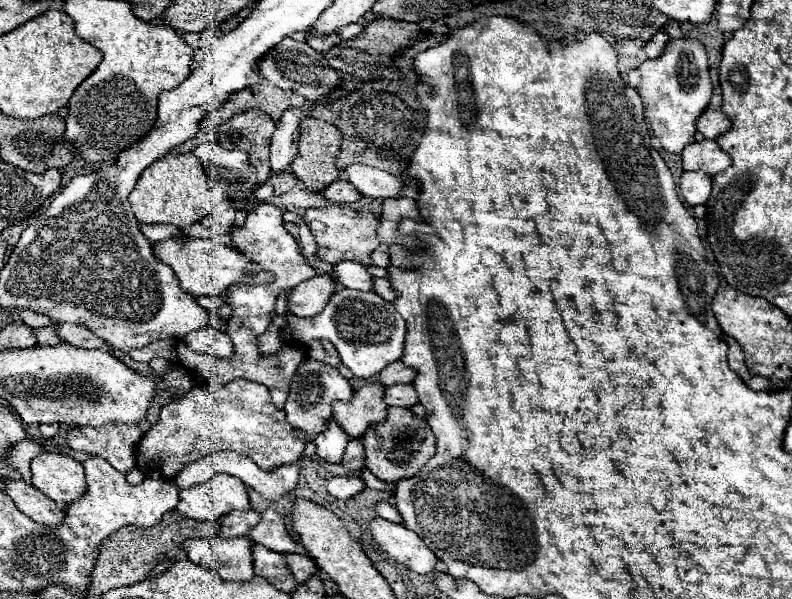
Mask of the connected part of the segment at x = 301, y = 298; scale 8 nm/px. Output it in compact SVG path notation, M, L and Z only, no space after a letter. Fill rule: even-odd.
M330 274L304 280L292 290L288 310L294 316L316 316L324 310L334 290L336 290L336 280Z

